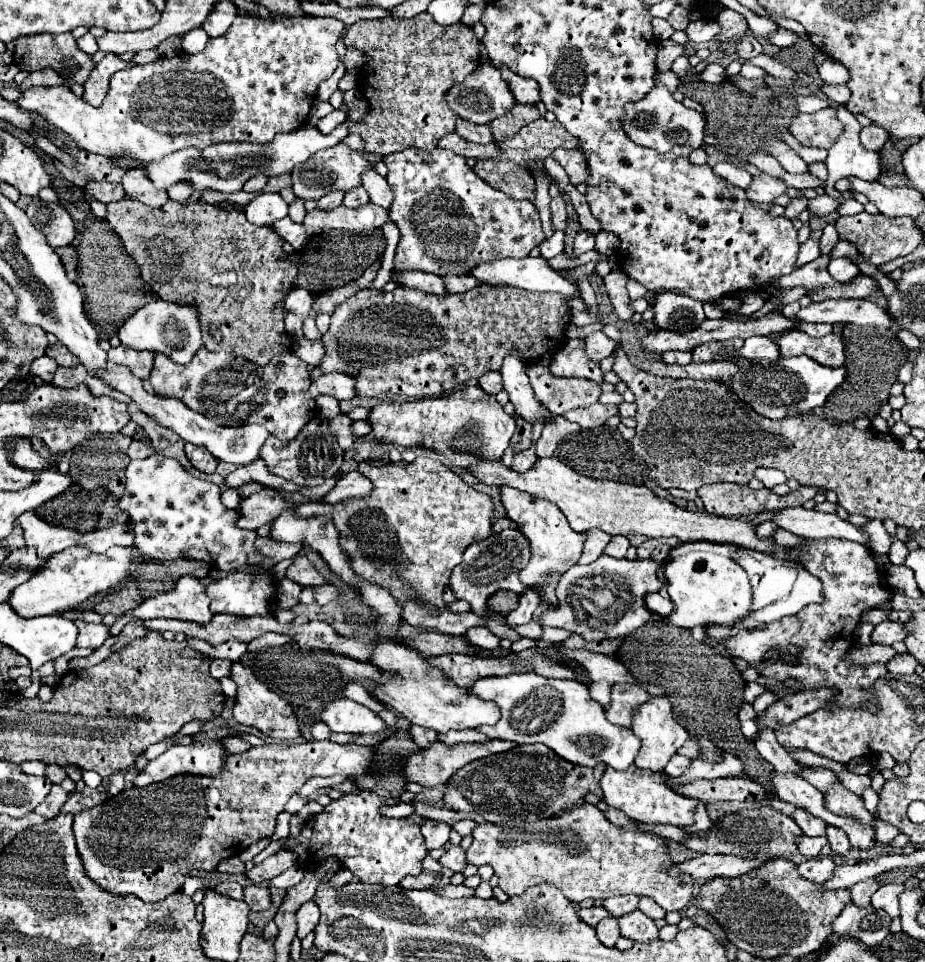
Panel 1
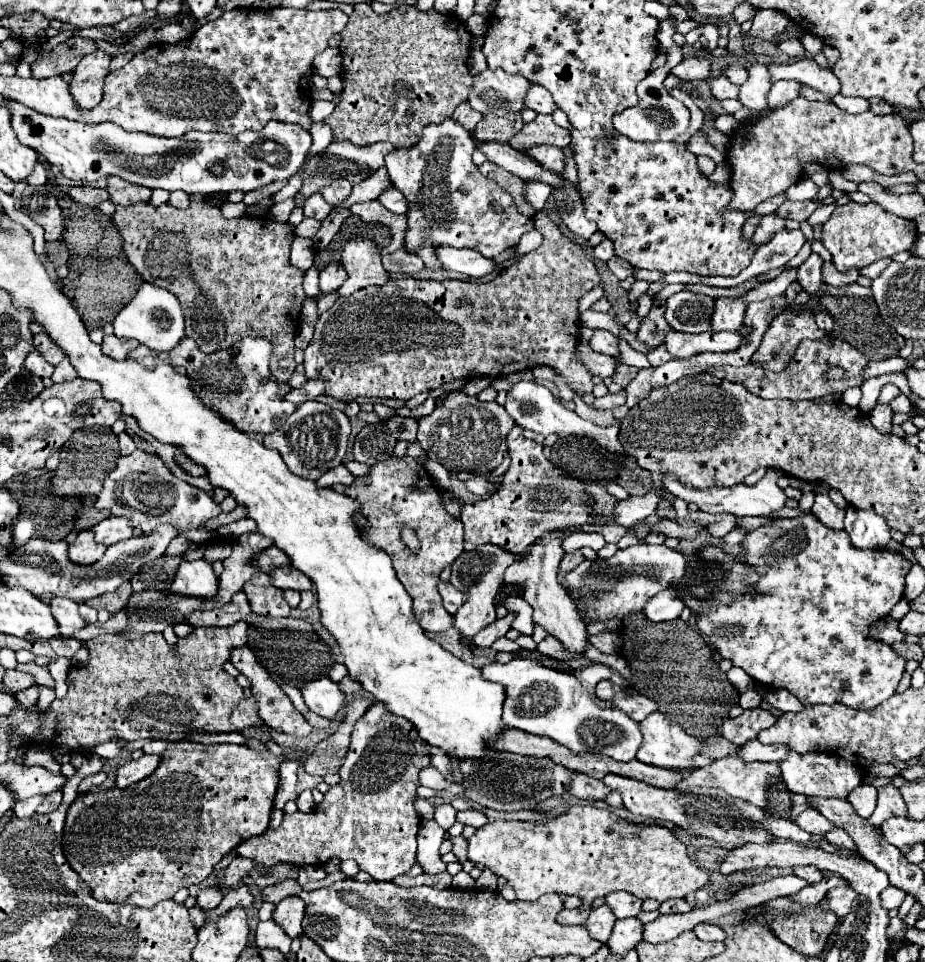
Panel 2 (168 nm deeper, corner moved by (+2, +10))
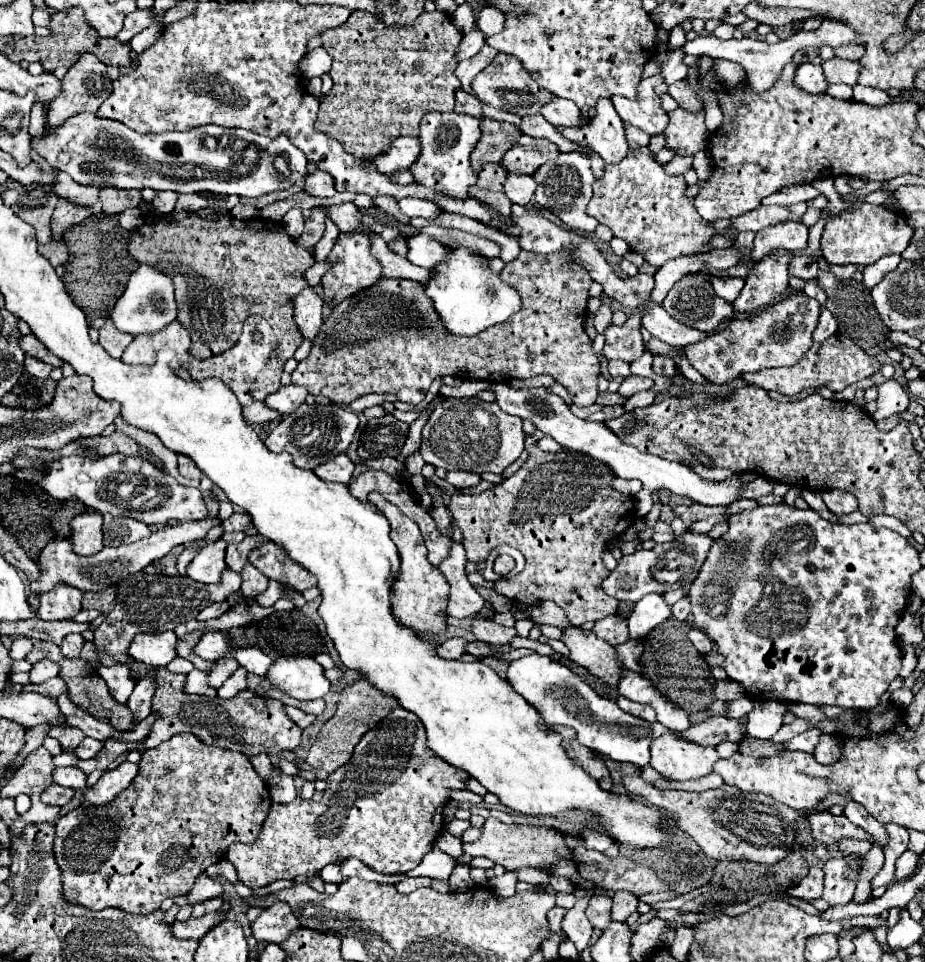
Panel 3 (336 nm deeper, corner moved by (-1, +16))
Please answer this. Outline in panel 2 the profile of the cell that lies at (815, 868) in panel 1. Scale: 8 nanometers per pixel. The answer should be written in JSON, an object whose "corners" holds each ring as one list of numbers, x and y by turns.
{"corners":[[794,866,794,874,808,880,810,884,816,884,824,878,824,874,816,866]]}

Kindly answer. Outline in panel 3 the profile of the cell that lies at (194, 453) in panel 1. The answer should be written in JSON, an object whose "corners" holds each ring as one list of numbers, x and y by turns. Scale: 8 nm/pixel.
{"corners":[[179,456,179,472,185,478,203,478,203,472,199,472,199,468,195,468,195,462,187,456]]}

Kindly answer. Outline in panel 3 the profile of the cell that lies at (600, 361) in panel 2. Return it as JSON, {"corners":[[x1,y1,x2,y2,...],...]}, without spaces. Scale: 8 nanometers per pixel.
{"corners":[[609,360,609,372,611,376,621,376,621,378,627,378,631,374,629,364,623,360]]}

